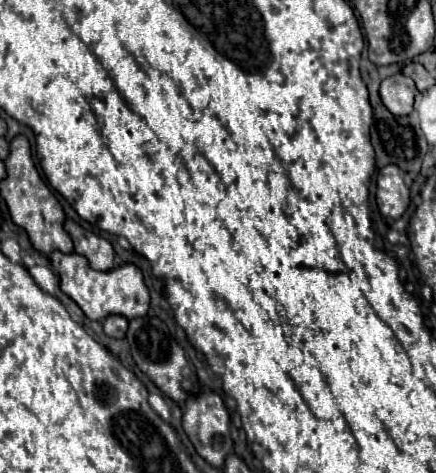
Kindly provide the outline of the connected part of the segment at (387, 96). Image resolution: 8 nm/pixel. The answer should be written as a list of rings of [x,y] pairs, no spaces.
[[[396,73],[380,83],[380,99],[392,115],[410,115],[414,107],[416,85],[410,77]]]

